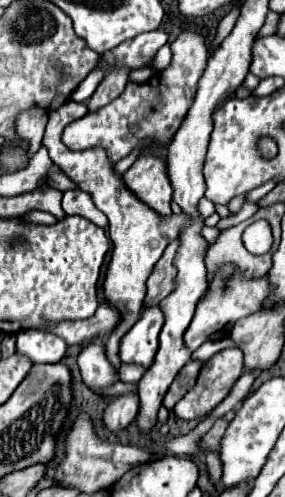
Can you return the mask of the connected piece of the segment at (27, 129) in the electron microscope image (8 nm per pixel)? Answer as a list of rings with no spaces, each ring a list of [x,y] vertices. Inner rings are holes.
[[[34,108],[34,110],[22,112],[18,116],[16,130],[24,140],[28,140],[28,158],[34,156],[34,152],[42,146],[44,126],[46,126],[46,112],[42,112],[42,110]]]

